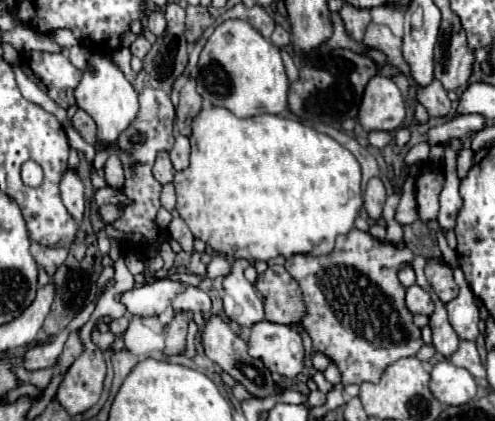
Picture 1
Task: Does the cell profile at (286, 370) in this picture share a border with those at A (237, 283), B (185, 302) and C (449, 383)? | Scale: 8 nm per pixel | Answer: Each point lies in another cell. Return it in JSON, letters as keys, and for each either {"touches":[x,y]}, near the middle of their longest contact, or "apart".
{"A":{"touches":[256,322]},"B":"apart","C":"apart"}

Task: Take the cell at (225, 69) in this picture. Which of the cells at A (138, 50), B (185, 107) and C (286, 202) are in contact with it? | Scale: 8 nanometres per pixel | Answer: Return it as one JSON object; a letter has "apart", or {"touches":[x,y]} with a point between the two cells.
{"A":"apart","B":{"touches":[198,92]},"C":{"touches":[247,116]}}

